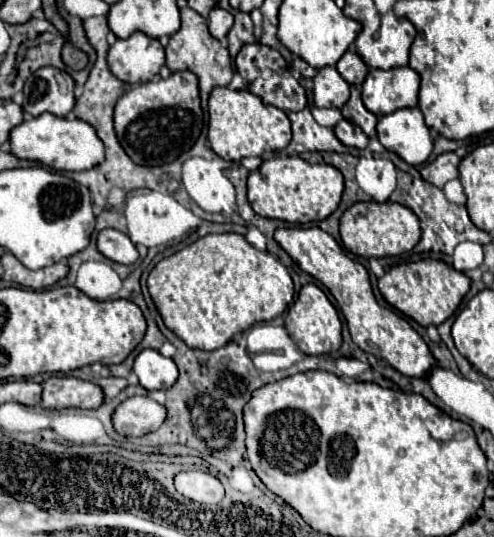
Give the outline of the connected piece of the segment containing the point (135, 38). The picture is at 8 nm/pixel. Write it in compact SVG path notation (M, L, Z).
M133 33L129 39L117 39L107 55L111 73L125 83L151 81L165 65L163 45L145 33Z

